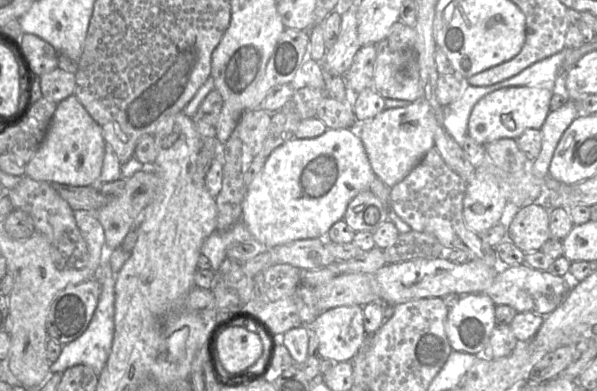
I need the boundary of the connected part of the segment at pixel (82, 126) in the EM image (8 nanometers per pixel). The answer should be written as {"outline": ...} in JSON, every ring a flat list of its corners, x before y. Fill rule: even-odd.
{"outline":[[73,94,58,103,43,142,25,166,25,175,43,182,91,186,101,174,106,145,101,127]]}

